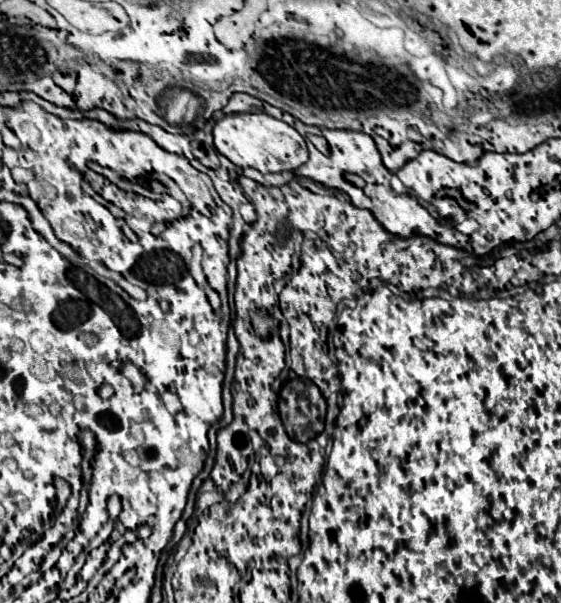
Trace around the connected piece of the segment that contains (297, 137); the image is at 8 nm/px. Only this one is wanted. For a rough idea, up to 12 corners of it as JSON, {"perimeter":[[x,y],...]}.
{"perimeter":[[232,113],[214,145],[237,167],[294,171],[304,137],[266,113]]}

